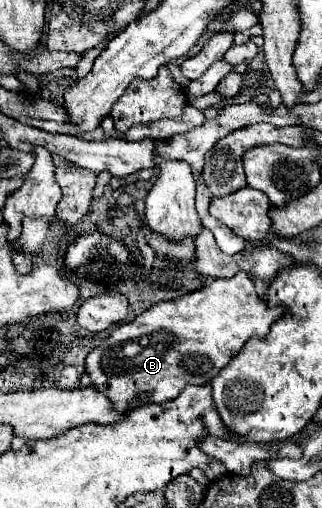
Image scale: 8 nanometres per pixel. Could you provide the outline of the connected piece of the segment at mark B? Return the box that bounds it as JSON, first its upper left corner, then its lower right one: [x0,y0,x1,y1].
[85,272,281,412]

